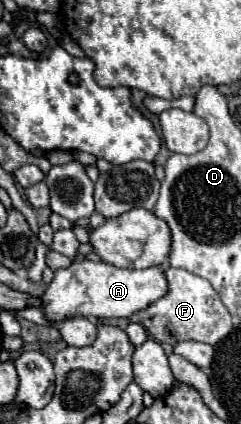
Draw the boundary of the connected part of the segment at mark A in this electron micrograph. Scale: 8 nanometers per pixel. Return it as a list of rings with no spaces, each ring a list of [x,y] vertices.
[[[72,261],[70,267],[58,269],[54,273],[52,283],[42,293],[44,317],[52,323],[66,321],[70,317],[96,317],[96,319],[112,319],[112,317],[132,317],[140,309],[148,307],[156,299],[164,297],[168,291],[168,281],[160,267],[148,269],[120,269],[108,265],[104,261]]]

